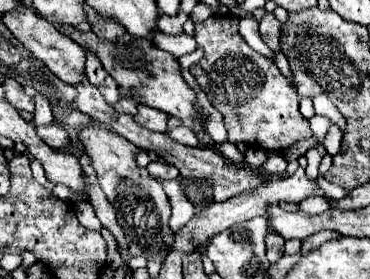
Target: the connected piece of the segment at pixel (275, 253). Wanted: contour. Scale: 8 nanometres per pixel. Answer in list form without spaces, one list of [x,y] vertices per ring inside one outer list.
[[[270,231],[266,235],[266,257],[270,263],[276,263],[284,253],[284,239],[282,237],[274,237],[274,233]]]

